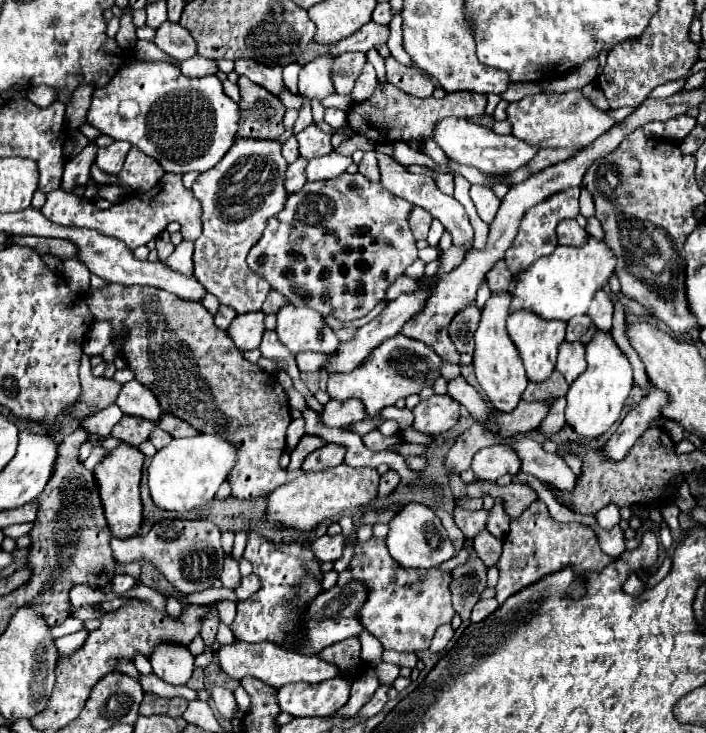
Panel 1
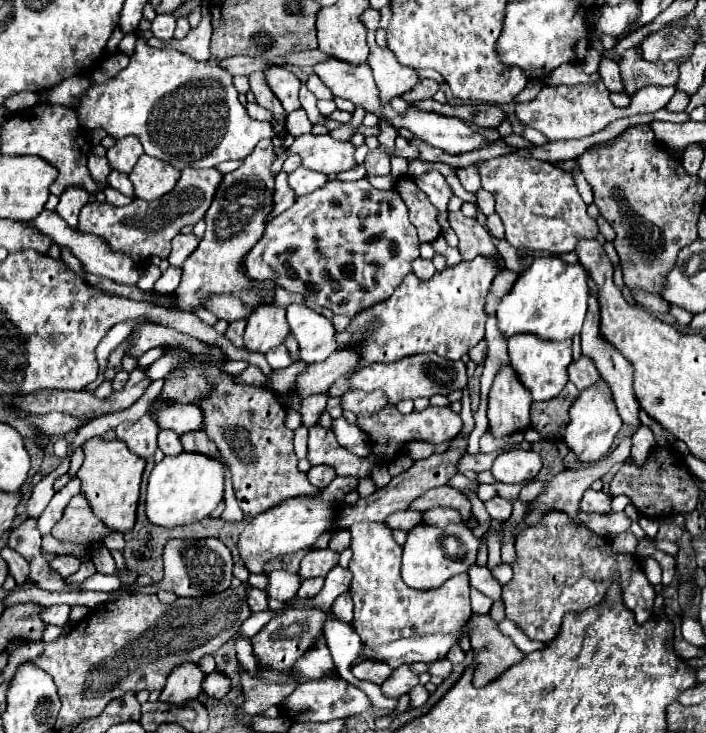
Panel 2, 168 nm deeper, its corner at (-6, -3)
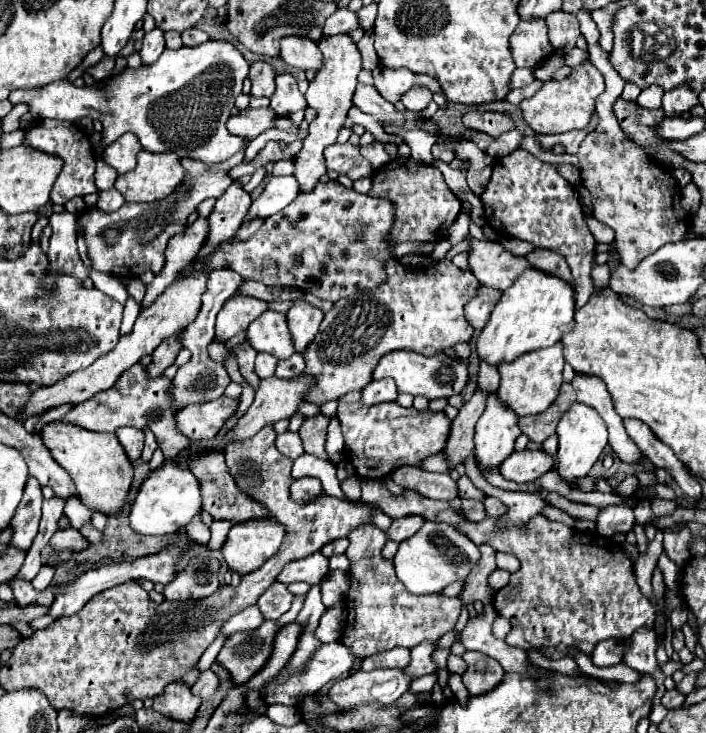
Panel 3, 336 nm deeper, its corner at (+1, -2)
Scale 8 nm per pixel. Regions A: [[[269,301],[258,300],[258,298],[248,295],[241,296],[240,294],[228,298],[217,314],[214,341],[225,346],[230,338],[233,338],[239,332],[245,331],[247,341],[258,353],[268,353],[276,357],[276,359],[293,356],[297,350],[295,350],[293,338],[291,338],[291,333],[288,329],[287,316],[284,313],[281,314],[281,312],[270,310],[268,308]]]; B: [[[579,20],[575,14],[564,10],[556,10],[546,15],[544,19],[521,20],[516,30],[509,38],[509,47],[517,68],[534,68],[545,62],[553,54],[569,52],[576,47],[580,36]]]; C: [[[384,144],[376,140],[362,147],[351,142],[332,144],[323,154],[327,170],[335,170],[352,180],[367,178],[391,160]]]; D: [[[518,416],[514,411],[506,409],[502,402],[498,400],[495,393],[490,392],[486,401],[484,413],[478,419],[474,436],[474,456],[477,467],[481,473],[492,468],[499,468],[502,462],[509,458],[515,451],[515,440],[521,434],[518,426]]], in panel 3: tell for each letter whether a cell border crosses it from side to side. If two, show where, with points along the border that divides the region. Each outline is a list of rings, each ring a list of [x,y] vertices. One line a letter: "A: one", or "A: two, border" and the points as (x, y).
A: two, border (268, 309), (263, 311), (245, 331)
B: two, border (543, 19), (547, 28), (548, 43), (556, 52)
C: two, border (360, 147), (359, 152), (374, 169)
D: one

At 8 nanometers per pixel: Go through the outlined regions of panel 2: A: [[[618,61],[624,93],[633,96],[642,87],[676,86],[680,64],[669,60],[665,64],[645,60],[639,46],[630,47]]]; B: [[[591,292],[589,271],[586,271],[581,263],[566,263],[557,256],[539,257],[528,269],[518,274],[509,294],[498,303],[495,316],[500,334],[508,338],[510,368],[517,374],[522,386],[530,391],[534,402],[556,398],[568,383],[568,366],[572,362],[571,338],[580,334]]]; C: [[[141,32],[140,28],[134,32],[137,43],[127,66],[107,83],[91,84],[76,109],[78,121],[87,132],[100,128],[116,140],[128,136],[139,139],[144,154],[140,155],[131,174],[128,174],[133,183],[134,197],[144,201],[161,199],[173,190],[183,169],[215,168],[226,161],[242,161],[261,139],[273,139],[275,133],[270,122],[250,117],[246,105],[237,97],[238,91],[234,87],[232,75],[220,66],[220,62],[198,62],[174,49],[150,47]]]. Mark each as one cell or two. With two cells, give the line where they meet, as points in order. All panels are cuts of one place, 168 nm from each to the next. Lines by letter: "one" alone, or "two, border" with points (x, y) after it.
A: one
B: two, border (508, 338), (515, 333), (532, 333), (546, 340), (570, 339)
C: two, border (144, 154), (146, 153), (164, 160), (179, 171)

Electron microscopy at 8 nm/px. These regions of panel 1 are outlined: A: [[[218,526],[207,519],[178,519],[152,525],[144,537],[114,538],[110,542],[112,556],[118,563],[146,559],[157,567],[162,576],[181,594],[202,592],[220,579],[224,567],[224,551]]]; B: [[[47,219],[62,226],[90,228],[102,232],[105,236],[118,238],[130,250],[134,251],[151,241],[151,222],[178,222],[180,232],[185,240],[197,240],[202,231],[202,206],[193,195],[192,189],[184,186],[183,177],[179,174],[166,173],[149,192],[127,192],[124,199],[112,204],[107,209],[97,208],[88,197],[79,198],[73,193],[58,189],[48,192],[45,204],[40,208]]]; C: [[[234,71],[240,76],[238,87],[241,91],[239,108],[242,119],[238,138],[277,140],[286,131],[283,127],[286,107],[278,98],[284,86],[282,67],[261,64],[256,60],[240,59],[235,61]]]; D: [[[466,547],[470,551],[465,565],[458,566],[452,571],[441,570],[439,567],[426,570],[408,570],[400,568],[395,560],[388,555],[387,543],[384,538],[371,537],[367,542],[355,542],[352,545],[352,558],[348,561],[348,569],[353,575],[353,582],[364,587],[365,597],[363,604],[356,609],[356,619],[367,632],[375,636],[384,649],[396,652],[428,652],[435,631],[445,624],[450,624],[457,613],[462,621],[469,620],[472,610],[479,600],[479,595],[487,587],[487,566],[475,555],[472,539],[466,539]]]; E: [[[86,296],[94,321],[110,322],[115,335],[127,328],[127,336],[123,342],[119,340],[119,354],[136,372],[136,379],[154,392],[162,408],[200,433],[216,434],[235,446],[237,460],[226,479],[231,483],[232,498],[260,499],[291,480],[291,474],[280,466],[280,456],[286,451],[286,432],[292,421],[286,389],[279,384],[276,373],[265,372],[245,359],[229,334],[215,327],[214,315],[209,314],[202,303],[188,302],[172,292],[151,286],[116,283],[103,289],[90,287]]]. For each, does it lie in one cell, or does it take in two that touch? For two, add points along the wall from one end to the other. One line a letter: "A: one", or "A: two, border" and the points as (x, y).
A: one
B: one
C: two, border (240, 77), (246, 76), (252, 82), (257, 83), (265, 90), (277, 96)
D: two, border (452, 571), (449, 590), (451, 605), (456, 612)
E: one

